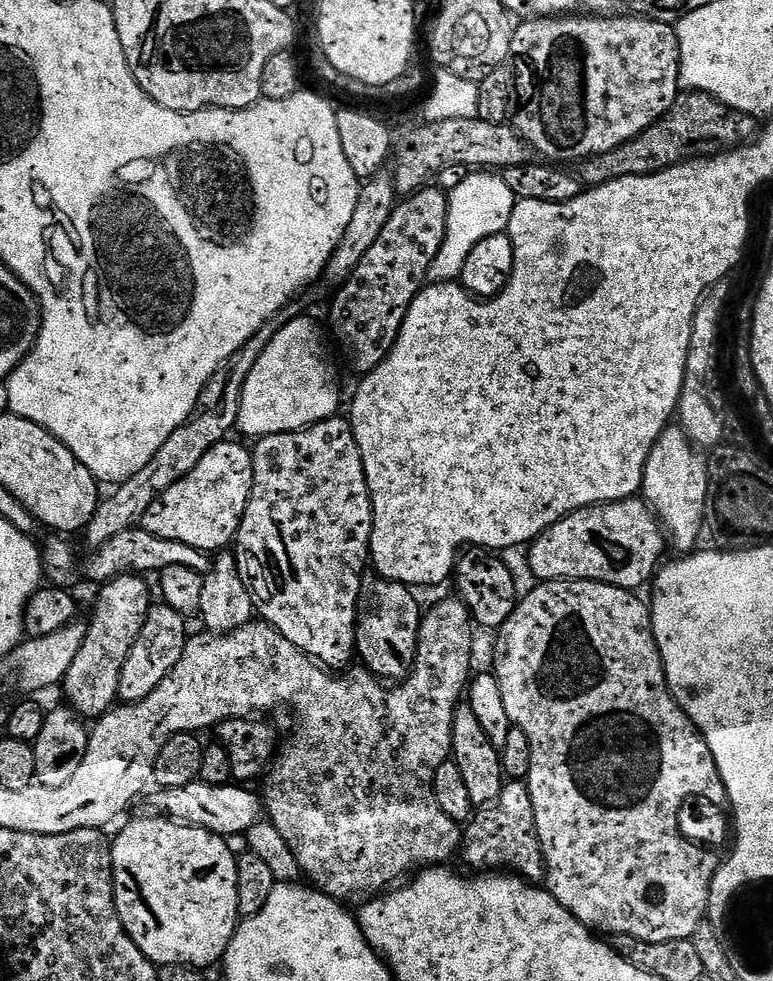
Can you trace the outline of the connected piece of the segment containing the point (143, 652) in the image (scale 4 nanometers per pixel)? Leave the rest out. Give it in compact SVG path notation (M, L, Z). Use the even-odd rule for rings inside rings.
M156 602L148 609L144 617L144 625L130 650L128 657L124 659L124 665L120 671L117 697L125 704L137 704L142 698L150 695L154 689L178 666L178 658L182 658L186 635L184 636L185 617L179 616L170 606L163 602Z

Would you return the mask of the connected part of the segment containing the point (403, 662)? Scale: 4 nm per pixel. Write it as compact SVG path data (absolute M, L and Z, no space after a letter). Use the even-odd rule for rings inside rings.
M368 574L361 579L360 582L360 597L358 598L358 602L356 603L356 651L355 655L358 657L358 660L361 660L363 667L367 669L367 671L371 672L373 676L379 678L381 681L389 682L388 680L396 680L392 682L402 682L407 678L407 676L411 676L412 674L412 666L416 662L416 643L418 642L418 638L420 637L420 622L422 619L422 607L420 608L420 604L416 601L416 596L411 587L407 584L396 584L393 580L383 579L375 574Z

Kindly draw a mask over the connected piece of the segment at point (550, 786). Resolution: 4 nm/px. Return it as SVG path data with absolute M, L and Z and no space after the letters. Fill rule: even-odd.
M545 580L537 583L535 586L537 588L525 600L523 597L517 603L512 617L498 630L497 636L500 637L496 640L496 669L494 669L494 675L501 690L502 706L506 706L509 725L522 729L530 742L530 770L528 771L526 783L528 785L528 793L532 799L532 805L534 806L534 822L538 826L538 838L540 839L540 845L544 847L547 891L551 892L557 902L566 910L570 910L570 914L574 914L574 918L578 918L578 922L582 922L586 927L592 929L593 933L604 934L600 932L608 932L607 934L611 934L612 936L626 934L630 938L638 938L642 942L674 942L675 940L689 939L695 934L696 927L705 919L706 909L708 907L708 885L712 882L714 868L713 865L708 865L708 856L704 853L707 851L701 845L697 844L696 841L686 839L680 832L680 808L684 805L684 801L692 796L701 796L707 800L720 802L725 799L726 793L724 783L720 781L720 772L716 769L716 763L706 746L704 737L694 727L692 719L680 709L680 704L673 698L672 692L668 689L668 679L664 673L662 658L656 645L656 639L652 633L652 614L649 605L645 601L643 604L636 597L639 595L635 591L627 588L619 588L618 586L610 586L602 582L594 582L593 580Z

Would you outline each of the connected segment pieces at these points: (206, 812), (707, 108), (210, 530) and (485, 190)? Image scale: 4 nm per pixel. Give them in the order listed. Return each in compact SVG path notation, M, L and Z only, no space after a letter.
M196 780L181 788L173 788L167 793L168 812L171 819L181 824L191 824L193 828L204 828L215 836L233 838L248 832L262 820L262 800L259 795L251 792L251 787L241 786L236 782L227 784L205 784Z
M688 90L677 96L672 103L672 111L664 119L657 120L634 139L622 142L609 152L587 157L582 164L582 180L585 185L595 186L614 182L618 178L649 176L675 164L685 164L687 160L719 156L721 152L751 144L757 135L757 117L734 110L705 92Z
M232 443L214 445L190 474L163 492L142 517L143 528L158 538L194 546L199 552L216 554L227 549L235 541L254 484L251 451Z
M476 170L468 176L453 192L447 193L448 221L446 234L440 252L430 262L427 279L434 284L447 284L460 279L462 266L466 266L466 257L470 250L482 242L482 238L490 238L490 234L508 232L512 222L512 211L516 205L516 195L506 186L503 175L492 170Z

